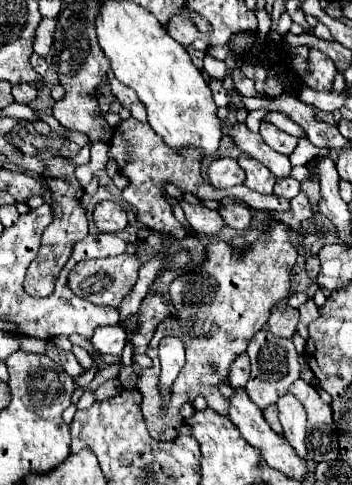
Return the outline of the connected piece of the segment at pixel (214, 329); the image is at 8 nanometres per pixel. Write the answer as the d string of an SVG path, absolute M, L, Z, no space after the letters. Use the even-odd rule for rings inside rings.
M273 224L269 232L265 232L257 242L251 244L251 252L247 252L243 260L231 258L231 248L227 242L213 240L205 246L205 260L171 282L169 300L173 306L173 316L169 320L165 318L163 324L159 322L159 326L155 328L155 334L147 348L151 366L143 368L137 378L137 388L143 394L141 410L153 438L173 440L183 424L183 416L179 412L181 406L185 402L193 402L197 396L203 396L207 404L219 414L229 414L231 402L219 392L219 384L227 380L235 358L247 350L251 338L267 324L273 306L289 296L289 274L295 260L297 250L287 238L287 226ZM197 328L203 328L203 334L195 334ZM161 336L181 338L187 352L185 366L173 384L173 396L167 410L163 410L157 390L157 346Z

